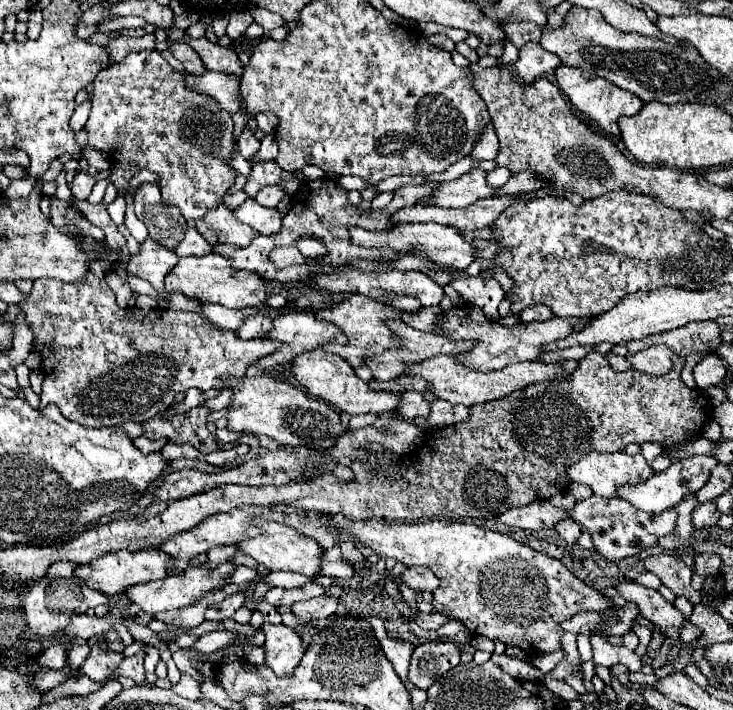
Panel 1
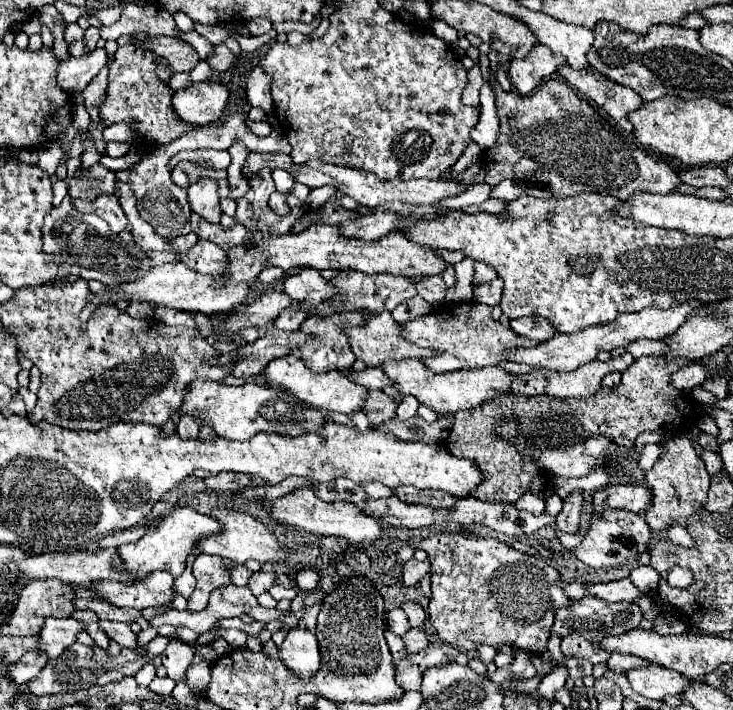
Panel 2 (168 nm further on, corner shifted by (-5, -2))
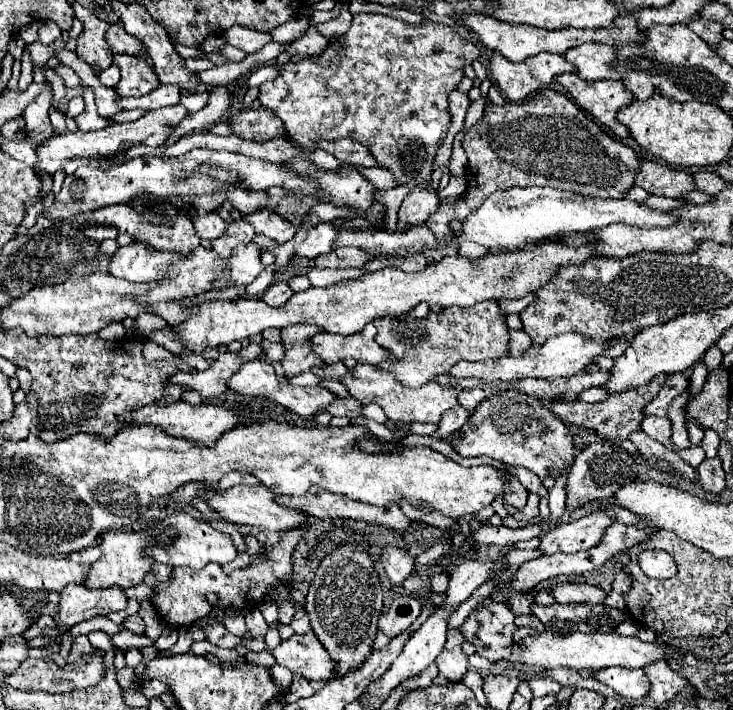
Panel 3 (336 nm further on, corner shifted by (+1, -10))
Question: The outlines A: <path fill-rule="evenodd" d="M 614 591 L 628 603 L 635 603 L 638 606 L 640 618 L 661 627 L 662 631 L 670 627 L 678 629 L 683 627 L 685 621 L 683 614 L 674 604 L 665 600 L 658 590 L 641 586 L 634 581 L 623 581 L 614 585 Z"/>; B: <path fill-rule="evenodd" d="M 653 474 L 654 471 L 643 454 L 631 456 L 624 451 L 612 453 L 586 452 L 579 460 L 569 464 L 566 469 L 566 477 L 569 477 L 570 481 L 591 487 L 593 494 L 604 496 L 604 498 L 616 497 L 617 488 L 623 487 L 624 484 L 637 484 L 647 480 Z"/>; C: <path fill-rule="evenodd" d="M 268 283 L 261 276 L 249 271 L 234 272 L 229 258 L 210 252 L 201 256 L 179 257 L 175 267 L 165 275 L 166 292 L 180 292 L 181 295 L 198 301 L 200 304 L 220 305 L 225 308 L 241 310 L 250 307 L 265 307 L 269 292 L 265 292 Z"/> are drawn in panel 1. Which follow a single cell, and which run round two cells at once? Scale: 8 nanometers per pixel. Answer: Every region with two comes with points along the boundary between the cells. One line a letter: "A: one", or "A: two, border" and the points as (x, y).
A: one
B: one
C: one

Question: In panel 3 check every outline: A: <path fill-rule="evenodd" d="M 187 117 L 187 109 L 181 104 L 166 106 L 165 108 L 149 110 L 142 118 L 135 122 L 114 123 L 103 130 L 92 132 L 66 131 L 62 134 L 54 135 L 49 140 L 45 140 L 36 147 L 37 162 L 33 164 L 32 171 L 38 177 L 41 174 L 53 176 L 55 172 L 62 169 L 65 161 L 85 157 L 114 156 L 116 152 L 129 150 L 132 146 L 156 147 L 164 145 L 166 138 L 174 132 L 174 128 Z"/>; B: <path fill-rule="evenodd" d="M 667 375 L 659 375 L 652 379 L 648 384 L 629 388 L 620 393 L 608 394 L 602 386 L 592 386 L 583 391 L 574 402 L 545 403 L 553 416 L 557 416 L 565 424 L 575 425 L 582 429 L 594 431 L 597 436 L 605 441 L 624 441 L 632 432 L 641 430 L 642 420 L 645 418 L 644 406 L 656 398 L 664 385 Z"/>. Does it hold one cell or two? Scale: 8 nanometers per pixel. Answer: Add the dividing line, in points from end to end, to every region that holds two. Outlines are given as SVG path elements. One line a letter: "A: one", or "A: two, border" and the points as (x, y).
A: one
B: two, border (610, 395), (594, 403), (583, 400), (577, 401)

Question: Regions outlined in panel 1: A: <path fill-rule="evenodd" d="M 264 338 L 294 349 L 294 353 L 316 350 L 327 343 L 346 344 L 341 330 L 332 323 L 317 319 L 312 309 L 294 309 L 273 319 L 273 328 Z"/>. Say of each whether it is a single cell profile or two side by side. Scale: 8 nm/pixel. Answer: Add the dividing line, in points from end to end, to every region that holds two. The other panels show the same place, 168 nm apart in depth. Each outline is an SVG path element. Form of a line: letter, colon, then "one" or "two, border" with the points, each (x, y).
A: one

